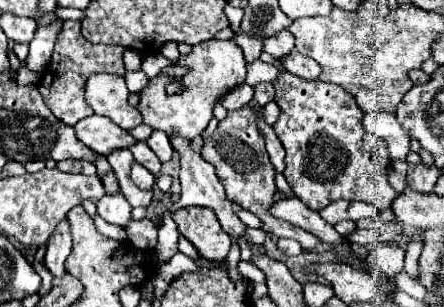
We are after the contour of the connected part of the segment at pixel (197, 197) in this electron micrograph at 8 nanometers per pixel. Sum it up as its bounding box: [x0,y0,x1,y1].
[172,140,246,236]

